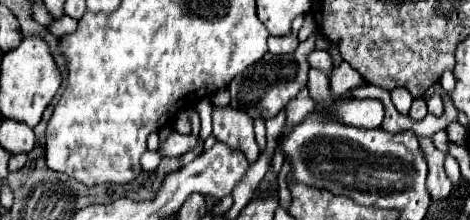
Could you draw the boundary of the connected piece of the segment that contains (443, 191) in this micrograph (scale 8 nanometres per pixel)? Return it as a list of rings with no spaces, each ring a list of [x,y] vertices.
[[[420,137],[420,149],[426,157],[428,163],[428,179],[426,179],[426,187],[432,195],[432,199],[446,199],[450,195],[452,183],[444,171],[444,159],[446,155],[442,151],[438,151],[432,143],[432,137]]]

